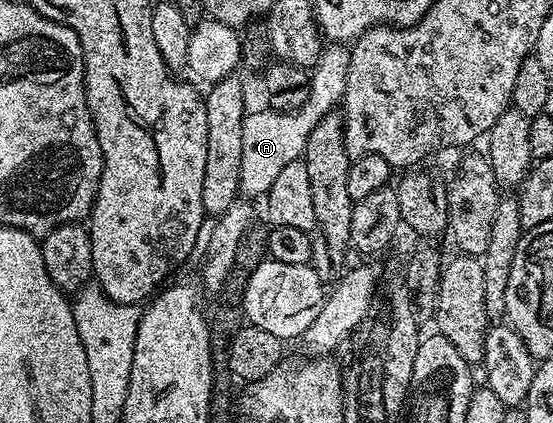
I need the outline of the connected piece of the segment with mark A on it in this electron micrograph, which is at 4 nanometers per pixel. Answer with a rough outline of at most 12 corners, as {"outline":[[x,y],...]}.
{"outline":[[333,42],[296,112],[250,111],[241,192],[264,197],[344,101],[349,48]]}

